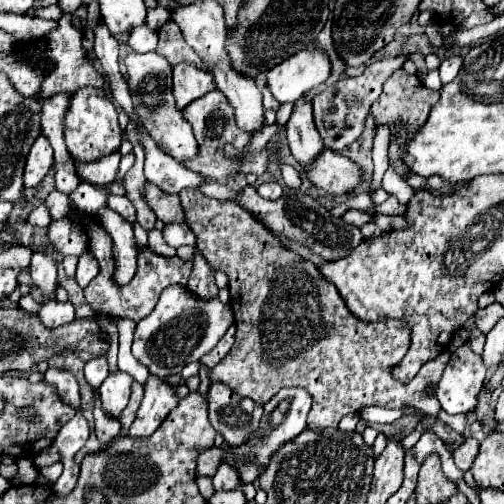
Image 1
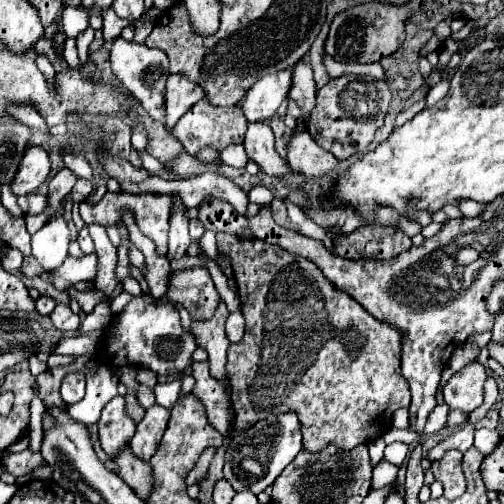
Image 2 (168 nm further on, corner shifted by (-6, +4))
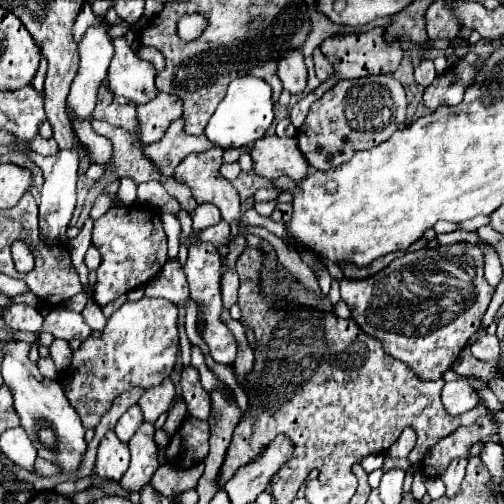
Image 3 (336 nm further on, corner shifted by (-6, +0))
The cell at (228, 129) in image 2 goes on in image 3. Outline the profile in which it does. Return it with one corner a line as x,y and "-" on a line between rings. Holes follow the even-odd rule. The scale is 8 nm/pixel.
184,119
174,121
166,135
146,147
146,155
160,167
164,177
174,175
174,167
190,153
202,153
216,147
212,141
208,141
204,135
188,135
184,131

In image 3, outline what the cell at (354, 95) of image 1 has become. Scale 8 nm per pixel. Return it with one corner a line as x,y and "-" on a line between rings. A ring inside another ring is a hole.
370,75
366,79
338,81
312,103
304,125
298,129
300,149
314,169
332,169
346,163
356,151
372,149
404,127
406,93
392,75

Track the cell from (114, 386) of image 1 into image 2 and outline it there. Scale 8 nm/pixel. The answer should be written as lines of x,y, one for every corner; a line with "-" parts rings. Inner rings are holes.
122,395
114,397
104,409
98,421
98,437
104,453
116,457
124,447
130,445
136,423
126,415
126,401

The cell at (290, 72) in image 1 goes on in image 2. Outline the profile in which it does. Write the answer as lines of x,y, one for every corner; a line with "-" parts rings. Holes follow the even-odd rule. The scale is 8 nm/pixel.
292,69
272,73
256,81
240,99
240,109
250,123
270,121
292,85

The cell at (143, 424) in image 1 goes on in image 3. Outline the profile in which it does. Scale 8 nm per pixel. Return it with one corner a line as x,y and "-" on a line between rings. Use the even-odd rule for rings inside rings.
142,423
134,433
134,437
128,441
132,461
128,471
120,479
126,491
142,489
152,479
154,471
160,467
154,433
156,433
156,427
152,423

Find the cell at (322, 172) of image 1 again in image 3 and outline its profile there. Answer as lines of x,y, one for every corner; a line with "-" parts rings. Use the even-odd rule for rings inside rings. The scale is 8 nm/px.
266,135
254,143
250,155
254,159
256,175
266,179
276,179
280,175
304,179
312,169
298,147
298,137

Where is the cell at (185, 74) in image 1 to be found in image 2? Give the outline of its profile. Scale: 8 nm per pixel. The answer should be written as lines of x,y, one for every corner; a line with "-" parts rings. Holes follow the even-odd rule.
170,75
164,91
164,107
166,107
164,127
166,129
174,127
176,121
200,99
204,99
204,93
196,83
188,81
184,75

